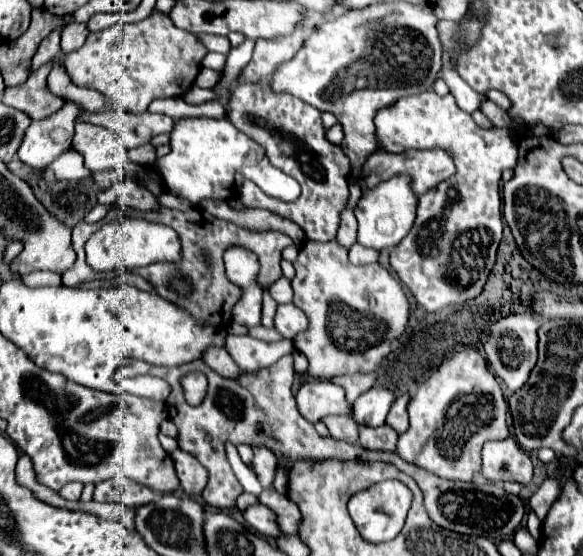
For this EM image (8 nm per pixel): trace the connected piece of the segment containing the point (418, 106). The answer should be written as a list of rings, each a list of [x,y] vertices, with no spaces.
[[[433,90],[403,96],[391,106],[385,106],[375,116],[377,126],[377,144],[379,150],[401,154],[405,150],[423,150],[423,144],[431,144],[431,148],[441,148],[453,156],[455,174],[447,178],[443,184],[433,188],[431,198],[419,200],[417,218],[409,234],[391,250],[391,268],[397,272],[401,282],[411,290],[415,300],[427,310],[437,312],[445,306],[463,304],[467,300],[477,298],[483,292],[483,286],[495,266],[497,248],[501,242],[503,222],[501,222],[501,198],[499,198],[499,180],[505,166],[517,164],[517,138],[507,128],[479,128],[469,114],[457,108],[455,98],[451,94],[439,96]]]

